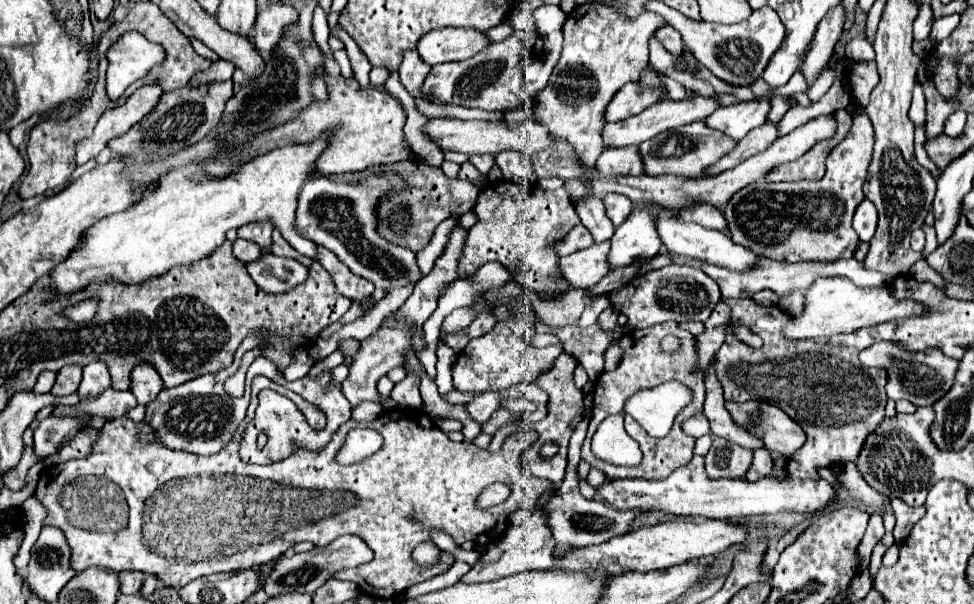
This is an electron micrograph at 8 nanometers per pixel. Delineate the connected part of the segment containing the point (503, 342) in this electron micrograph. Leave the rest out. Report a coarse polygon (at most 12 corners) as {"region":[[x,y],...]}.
{"region":[[530,302],[464,348],[452,368],[458,392],[536,380],[561,346],[532,348]]}

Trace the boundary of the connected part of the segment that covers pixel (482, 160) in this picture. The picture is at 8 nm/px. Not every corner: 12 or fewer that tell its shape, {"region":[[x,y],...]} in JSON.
{"region":[[489,154],[472,155],[469,161],[475,163],[483,176],[495,164],[494,157]]}

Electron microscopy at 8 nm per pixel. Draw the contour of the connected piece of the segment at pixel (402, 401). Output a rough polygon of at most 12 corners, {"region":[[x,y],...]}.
{"region":[[408,374],[390,397],[401,408],[418,409],[420,379]]}

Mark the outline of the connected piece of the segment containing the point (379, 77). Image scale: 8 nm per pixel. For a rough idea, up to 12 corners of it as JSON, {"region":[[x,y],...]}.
{"region":[[372,68],[370,82],[382,88],[390,76],[384,68]]}

